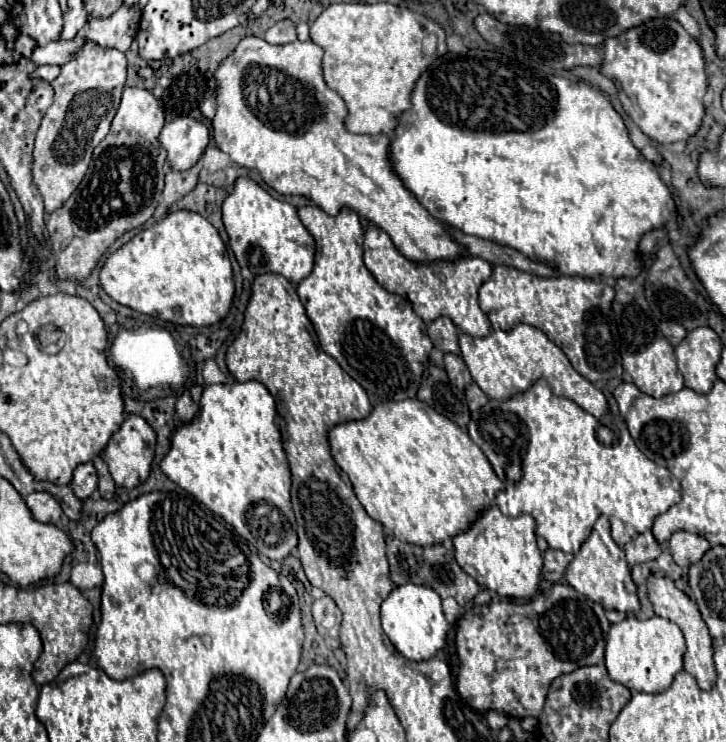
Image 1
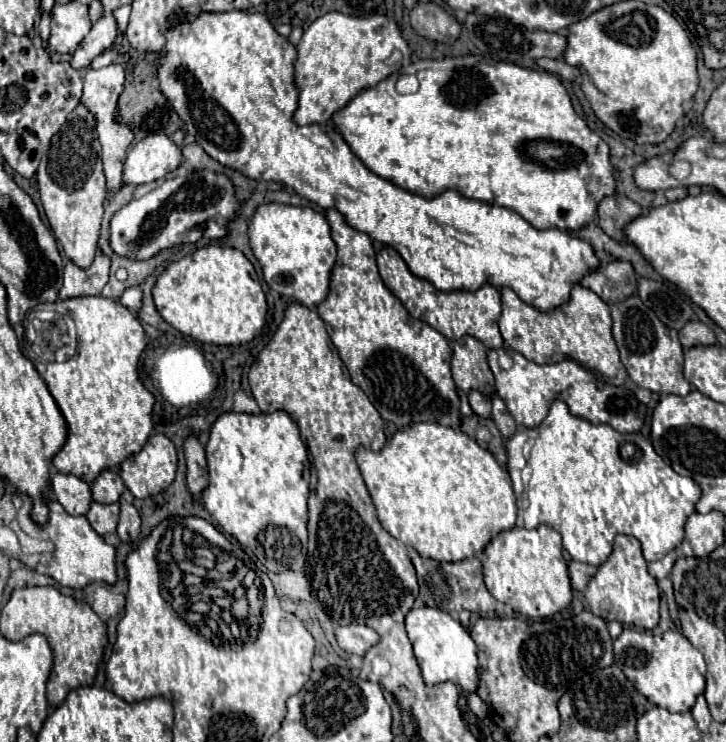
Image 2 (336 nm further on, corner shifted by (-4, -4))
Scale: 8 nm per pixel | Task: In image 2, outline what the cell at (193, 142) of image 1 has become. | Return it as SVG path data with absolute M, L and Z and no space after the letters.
M163 133L149 135L135 143L127 153L123 167L125 185L141 185L163 179L167 173L175 171L183 161L181 149Z

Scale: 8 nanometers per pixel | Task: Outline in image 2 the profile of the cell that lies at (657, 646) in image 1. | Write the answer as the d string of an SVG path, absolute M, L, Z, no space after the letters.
M625 627L615 639L615 665L627 675L639 693L643 693L651 703L669 709L671 713L689 711L695 705L697 695L705 691L707 665L703 653L697 651L679 631L653 635L651 631Z

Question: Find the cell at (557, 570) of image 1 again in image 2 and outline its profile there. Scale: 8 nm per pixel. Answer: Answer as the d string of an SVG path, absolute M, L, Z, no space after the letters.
M571 561L569 563L569 575L571 575L571 583L573 583L573 589L583 593L589 579L595 575L597 567L595 565L589 565L589 563L579 563L579 561Z

